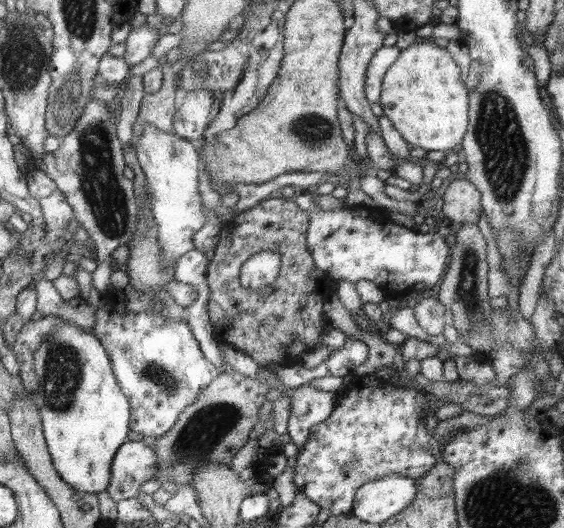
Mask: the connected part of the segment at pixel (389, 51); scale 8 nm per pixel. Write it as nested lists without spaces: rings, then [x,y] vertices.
[[[383,45],[375,52],[366,74],[366,95],[371,103],[379,103],[381,84],[386,71],[396,62],[401,50],[396,45]]]

